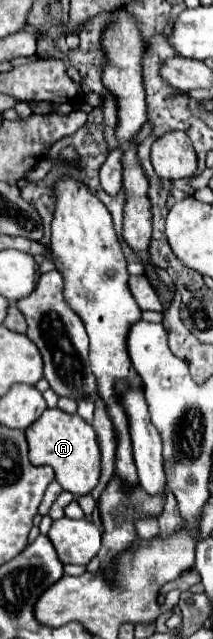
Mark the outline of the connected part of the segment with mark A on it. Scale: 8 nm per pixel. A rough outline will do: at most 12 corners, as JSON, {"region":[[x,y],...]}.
{"region":[[46,409],[30,429],[30,461],[64,491],[90,493],[100,445],[78,413]]}

